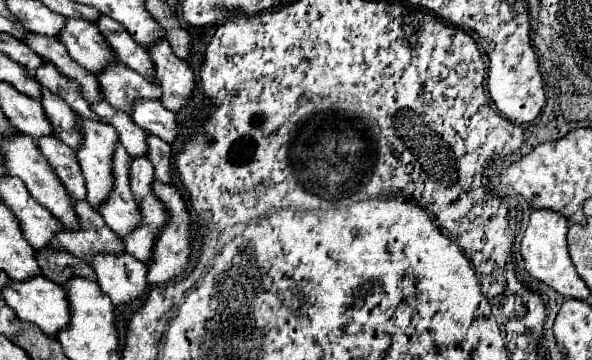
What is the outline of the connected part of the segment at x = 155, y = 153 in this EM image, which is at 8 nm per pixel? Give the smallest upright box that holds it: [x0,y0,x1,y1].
[146,135,172,183]

